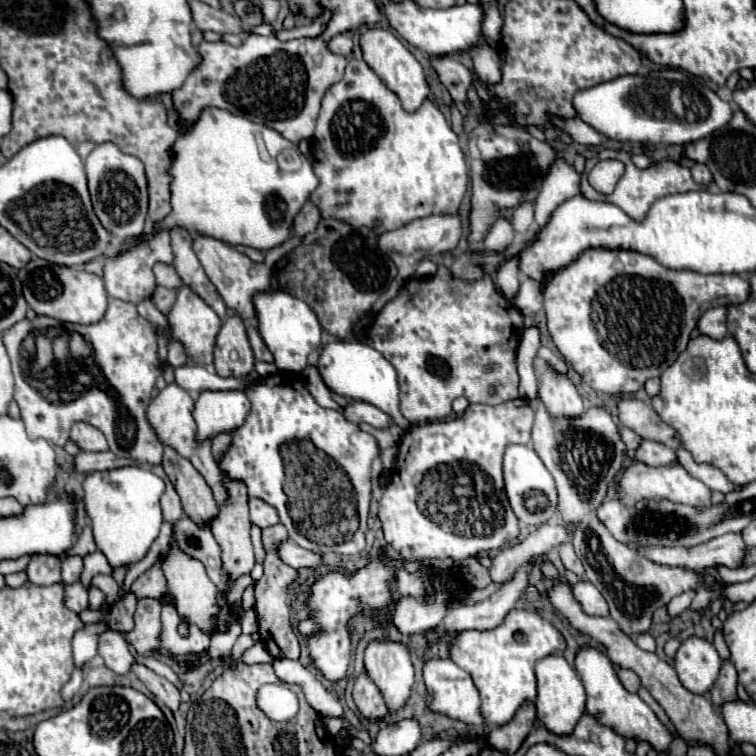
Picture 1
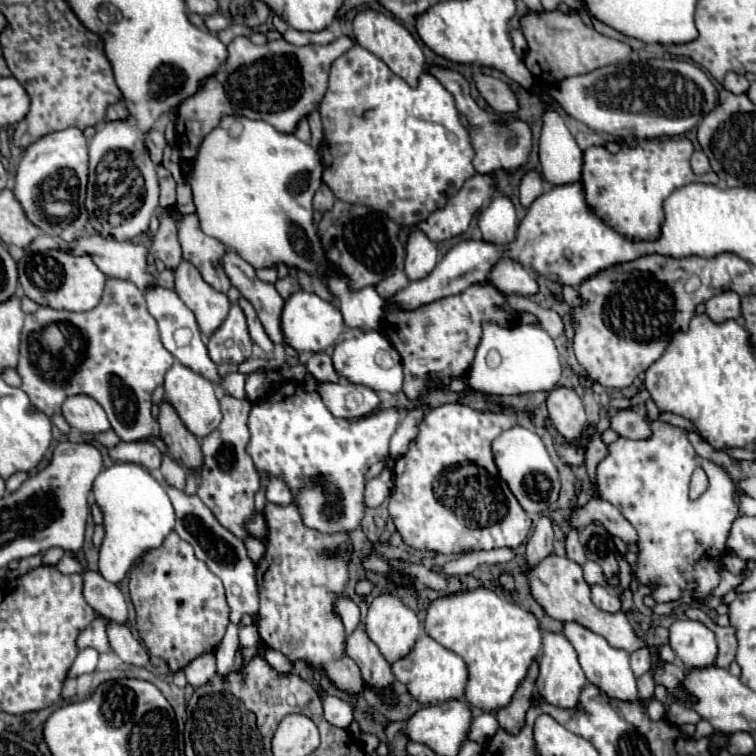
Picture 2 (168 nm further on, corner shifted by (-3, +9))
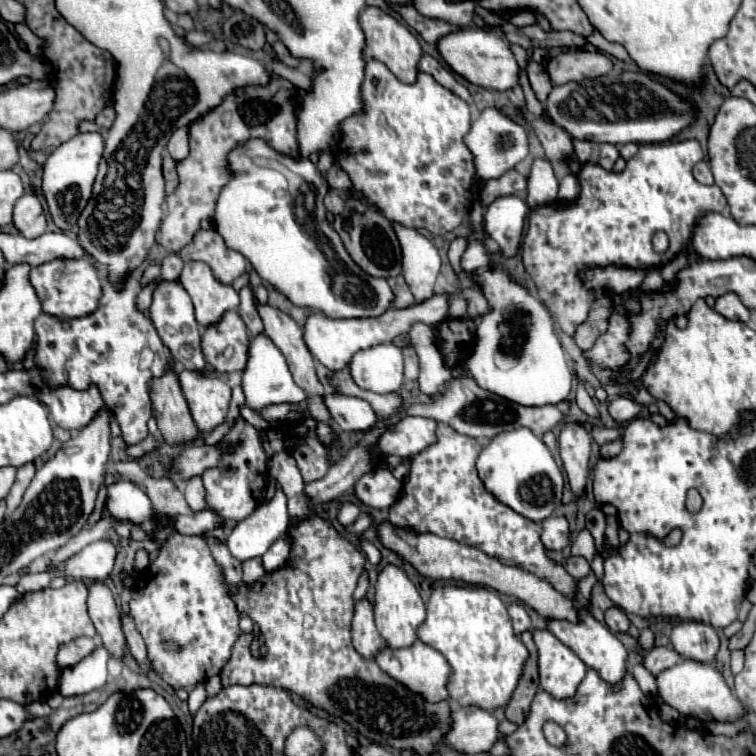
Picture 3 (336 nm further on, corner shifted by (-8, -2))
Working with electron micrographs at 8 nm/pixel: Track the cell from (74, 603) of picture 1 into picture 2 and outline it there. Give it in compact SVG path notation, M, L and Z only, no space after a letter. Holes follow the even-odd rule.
M85 570L83 572L83 598L87 604L101 616L111 622L125 624L127 620L127 604L121 590L107 582L99 572Z

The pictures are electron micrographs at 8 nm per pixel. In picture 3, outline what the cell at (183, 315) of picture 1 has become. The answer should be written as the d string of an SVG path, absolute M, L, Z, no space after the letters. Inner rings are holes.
M202 261L184 263L184 271L178 281L192 297L196 321L202 327L216 323L230 307L238 307L238 293L232 285L220 283L212 275L212 269Z

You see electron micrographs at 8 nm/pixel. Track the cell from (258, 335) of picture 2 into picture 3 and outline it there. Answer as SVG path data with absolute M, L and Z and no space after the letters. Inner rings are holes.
M246 285L240 289L240 305L238 305L238 315L242 317L242 321L246 323L250 335L254 337L256 333L262 333L262 319L258 315L258 309L256 309L256 301L254 301L254 293L252 289Z

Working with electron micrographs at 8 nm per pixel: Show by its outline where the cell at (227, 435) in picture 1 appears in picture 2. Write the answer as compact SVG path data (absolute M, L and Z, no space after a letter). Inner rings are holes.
M223 396L221 400L221 414L223 420L219 428L215 428L209 436L201 440L203 448L203 468L199 474L199 490L197 496L203 500L207 508L215 514L215 518L227 528L233 536L239 536L239 540L247 540L247 516L253 512L253 498L257 490L261 488L261 478L255 472L251 456L245 452L245 446L249 442L249 430L247 430L247 414L251 410L251 402L247 398L233 398Z

